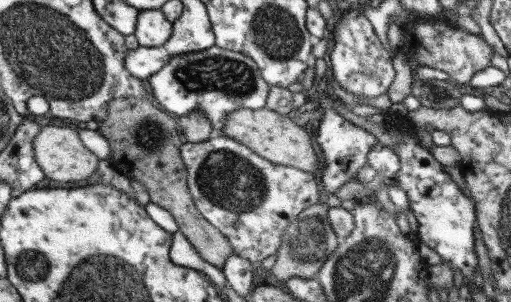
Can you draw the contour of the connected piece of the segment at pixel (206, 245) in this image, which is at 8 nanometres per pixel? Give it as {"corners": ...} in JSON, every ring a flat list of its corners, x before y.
{"corners":[[143,97,113,99,107,104,106,115,97,122,96,131,102,134,103,138,108,142,108,147,110,148,110,155,107,158,108,162,116,169,121,170,122,174,128,178,138,179,147,191,148,202,153,202,153,204,168,210,175,223,177,223,179,232,191,243,198,255,205,262,222,270,225,259,233,252,227,240,194,207,191,195,186,187,186,168,180,157,179,147,182,143,179,140,177,119,168,112,155,108,151,102]]}

